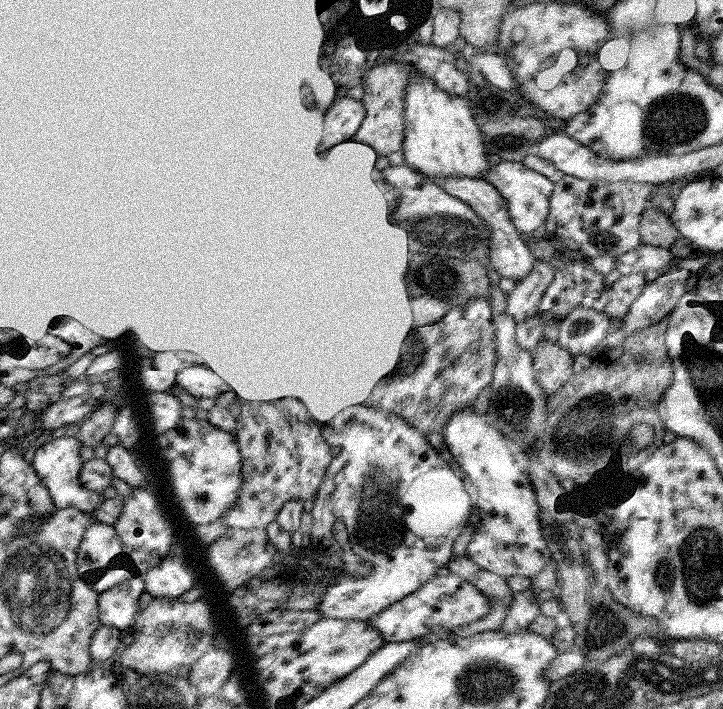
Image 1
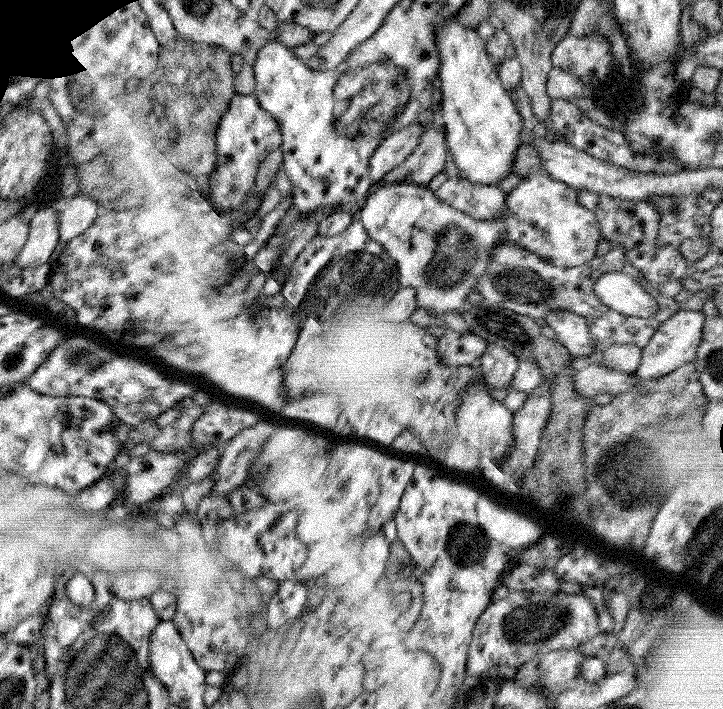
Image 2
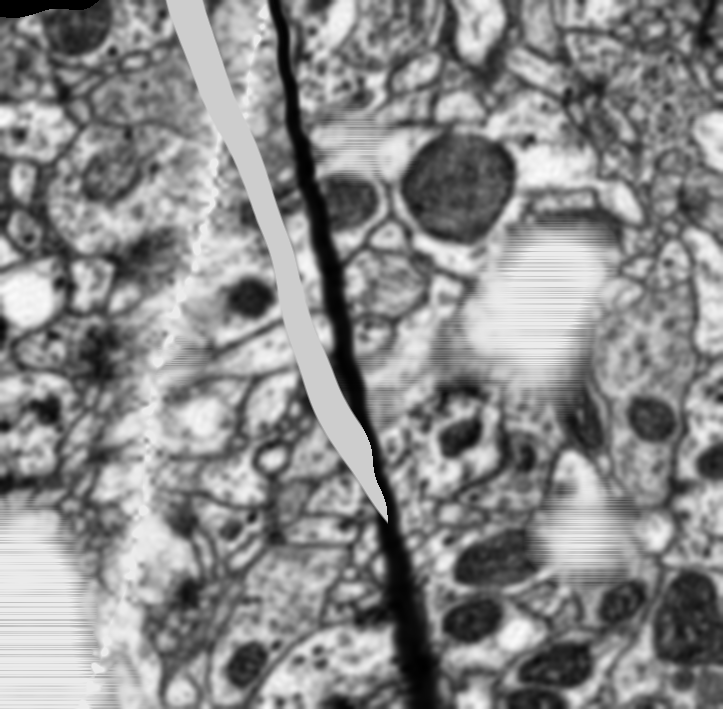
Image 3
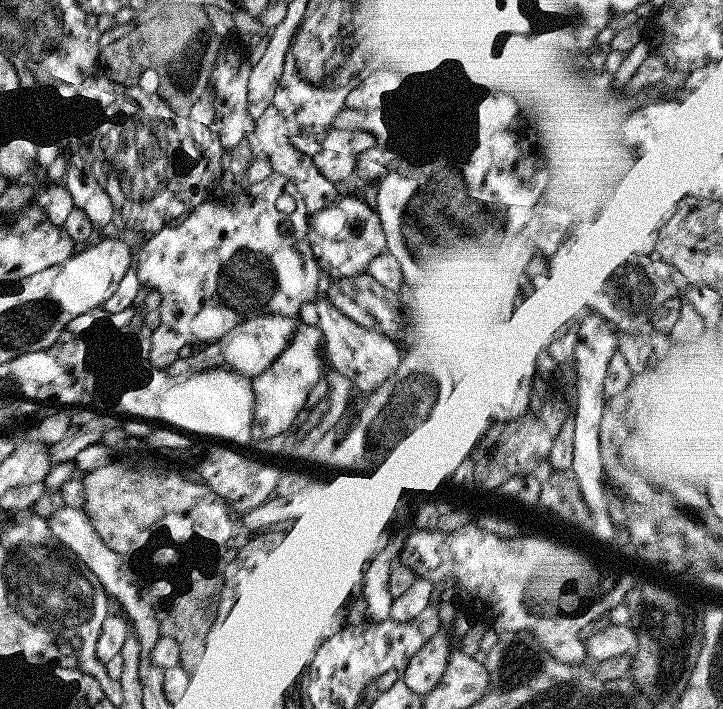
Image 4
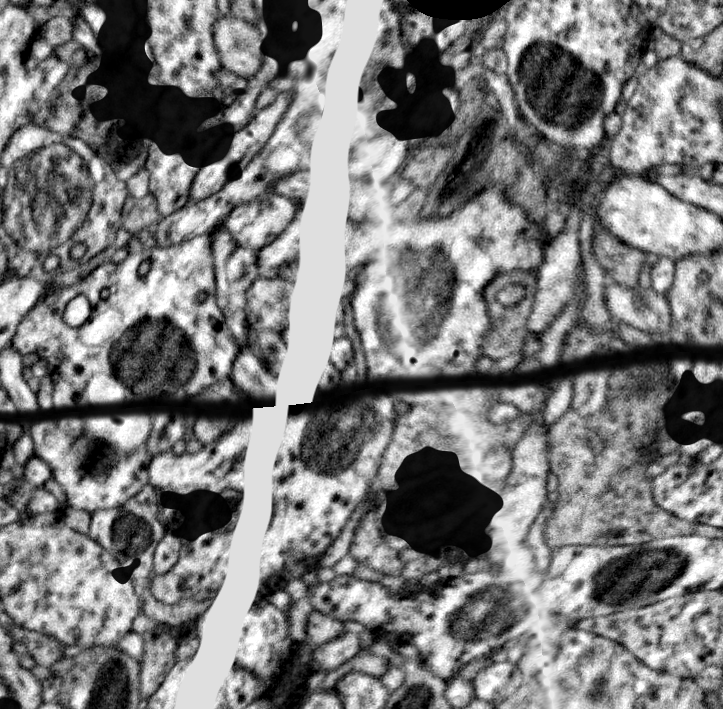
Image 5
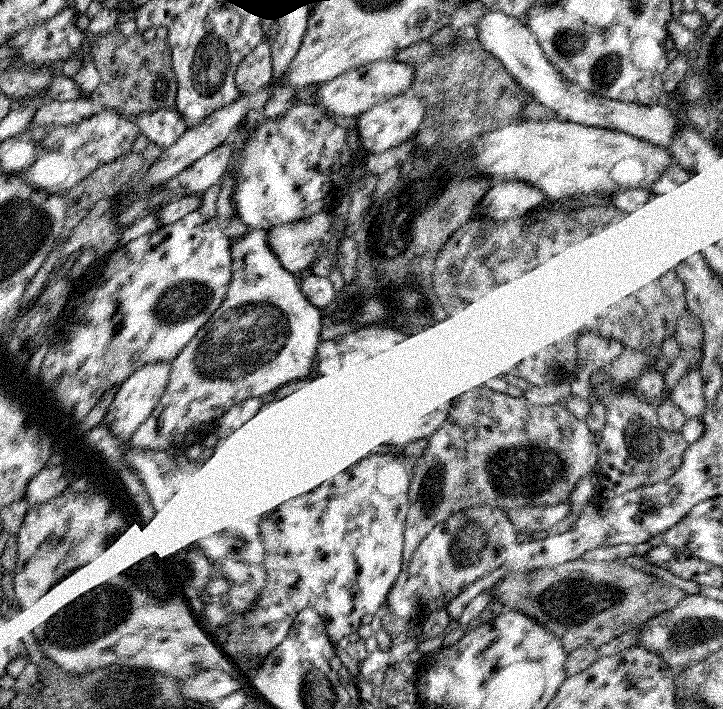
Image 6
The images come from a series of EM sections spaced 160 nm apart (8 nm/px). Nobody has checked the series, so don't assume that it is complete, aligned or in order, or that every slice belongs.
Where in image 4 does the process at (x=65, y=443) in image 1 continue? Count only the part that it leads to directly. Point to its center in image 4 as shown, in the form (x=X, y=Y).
(x=29, y=464)

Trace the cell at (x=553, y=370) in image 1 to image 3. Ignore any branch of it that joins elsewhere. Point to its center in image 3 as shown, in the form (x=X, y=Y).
(x=617, y=294)

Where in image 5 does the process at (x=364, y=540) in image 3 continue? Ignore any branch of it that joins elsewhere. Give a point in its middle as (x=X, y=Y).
(x=257, y=638)

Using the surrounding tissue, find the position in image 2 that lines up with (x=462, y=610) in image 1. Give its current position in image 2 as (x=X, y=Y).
(x=527, y=637)

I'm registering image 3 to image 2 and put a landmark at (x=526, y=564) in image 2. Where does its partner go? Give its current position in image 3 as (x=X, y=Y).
(x=483, y=506)

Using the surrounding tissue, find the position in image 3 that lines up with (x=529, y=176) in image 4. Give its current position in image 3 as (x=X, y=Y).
(x=578, y=162)

